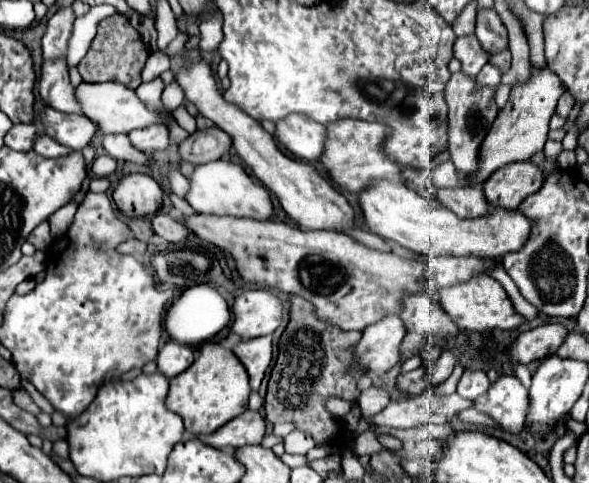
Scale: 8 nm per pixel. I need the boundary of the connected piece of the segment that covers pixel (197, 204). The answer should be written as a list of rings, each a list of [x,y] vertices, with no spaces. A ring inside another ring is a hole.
[[[223,159],[195,167],[187,201],[197,213],[209,213],[209,215],[215,213],[231,217],[253,217],[259,221],[267,221],[273,215],[273,203],[269,191],[251,175],[247,175],[241,165]]]

